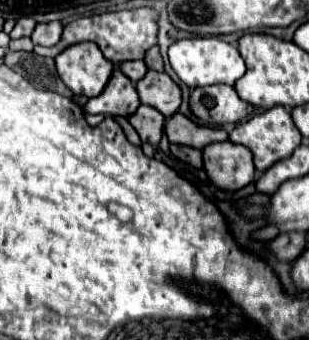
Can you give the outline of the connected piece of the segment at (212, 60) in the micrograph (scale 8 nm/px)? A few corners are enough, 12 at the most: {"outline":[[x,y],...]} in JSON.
{"outline":[[215,36],[171,44],[169,62],[189,86],[245,74],[239,50]]}

